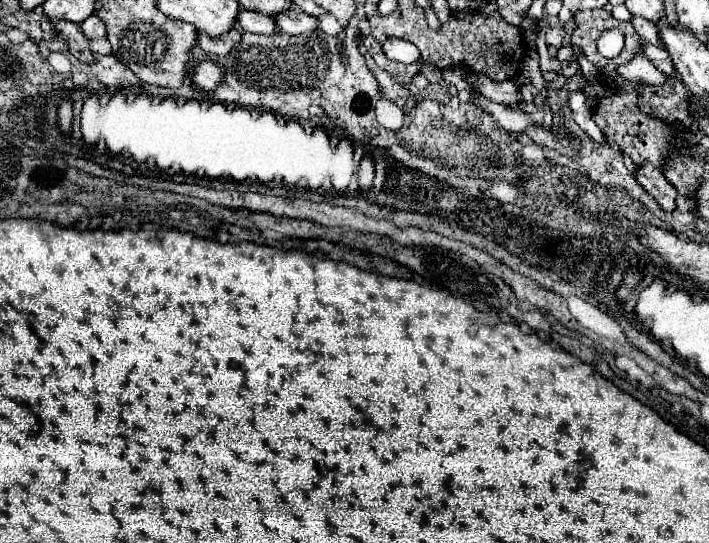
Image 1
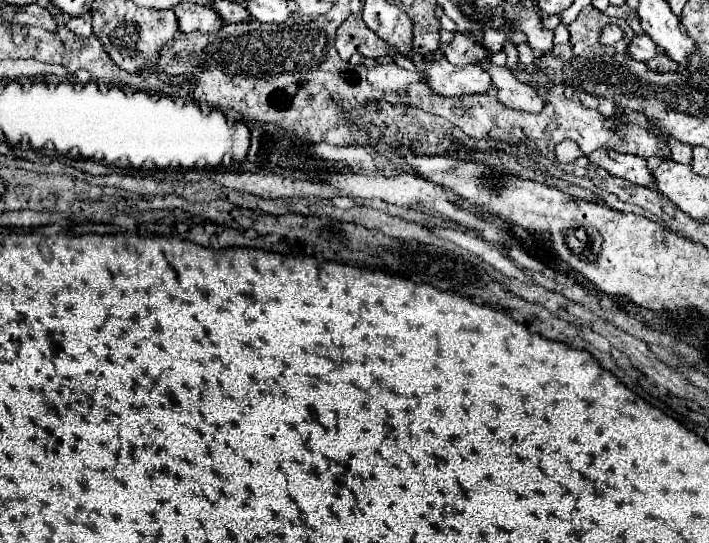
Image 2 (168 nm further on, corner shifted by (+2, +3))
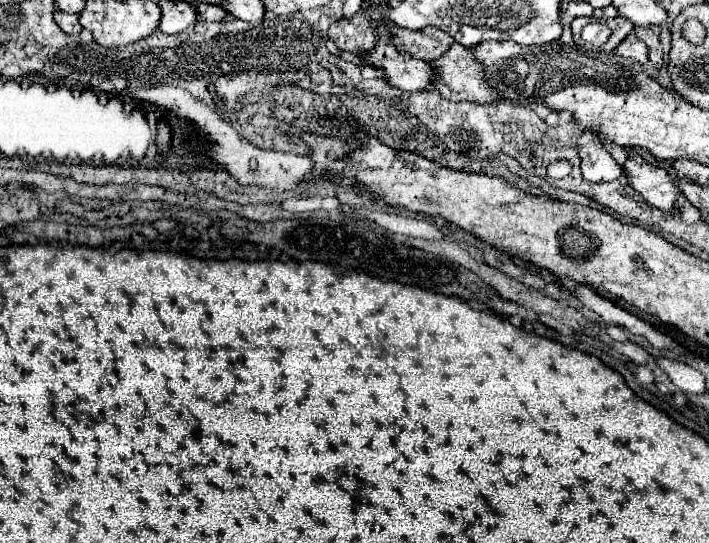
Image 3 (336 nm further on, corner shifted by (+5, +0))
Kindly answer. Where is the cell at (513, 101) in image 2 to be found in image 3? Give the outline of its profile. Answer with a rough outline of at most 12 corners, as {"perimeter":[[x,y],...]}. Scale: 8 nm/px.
{"perimeter":[[452,44],[438,60],[436,90],[450,100],[492,104],[484,64]]}

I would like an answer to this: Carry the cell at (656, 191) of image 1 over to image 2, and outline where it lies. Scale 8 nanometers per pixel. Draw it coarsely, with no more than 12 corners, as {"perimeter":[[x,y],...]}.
{"perimeter":[[613,149],[593,151],[589,161],[635,185],[655,187],[643,157]]}

